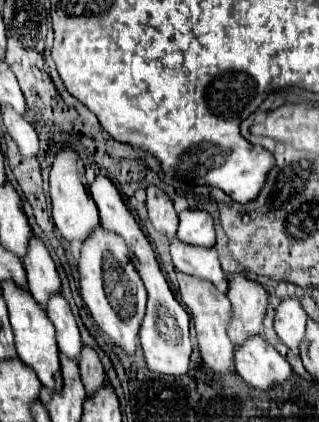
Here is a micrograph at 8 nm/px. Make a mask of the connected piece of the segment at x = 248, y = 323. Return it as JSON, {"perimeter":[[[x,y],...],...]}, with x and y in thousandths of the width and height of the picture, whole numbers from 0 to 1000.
{"perimeter":[[[727,649],[708,692],[727,720],[727,758],[715,768],[715,796],[746,820],[777,796],[815,791],[828,739],[840,725],[834,687],[771,649]]]}

